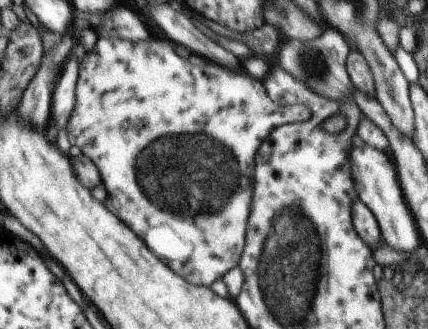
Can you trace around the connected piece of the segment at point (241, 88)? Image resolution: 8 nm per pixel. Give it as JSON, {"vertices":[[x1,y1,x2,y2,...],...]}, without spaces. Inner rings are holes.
{"vertices":[[104,35,99,37,94,48,85,53,80,63,77,80,77,102,69,118,67,134,69,142,75,144,87,158,95,162,95,166,101,172,103,186,107,188,107,200,105,206,117,218,121,218,133,232,149,246,153,254,157,254,159,260,163,260,175,274,185,278,189,284,203,284,211,286,217,279,222,279,227,272,240,264,240,258,246,243,247,216,249,216,249,202,253,194,251,188,251,176,253,176,253,158,261,144,271,131,285,123,299,122,306,117,306,107,299,105,280,105,269,100,265,94,265,88,259,80,247,76,247,74,233,74,225,68,219,68,215,64,211,66,193,66,189,60,183,60,175,54,169,42,157,40,157,37,150,36,145,41,131,42,125,39,118,39]]}

